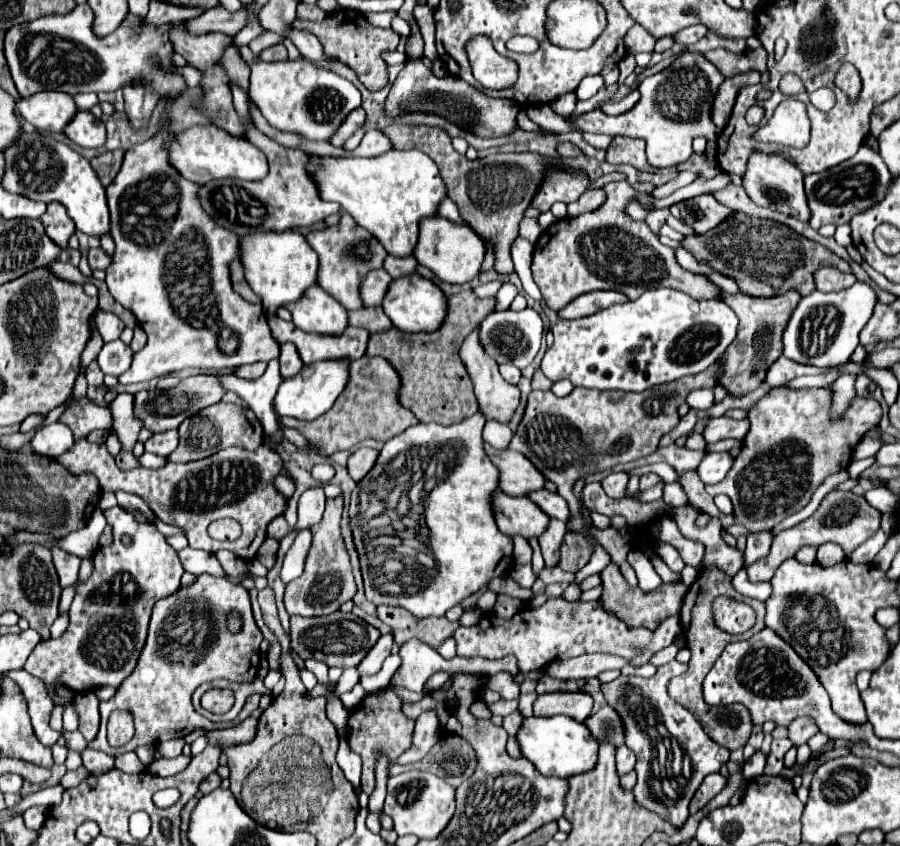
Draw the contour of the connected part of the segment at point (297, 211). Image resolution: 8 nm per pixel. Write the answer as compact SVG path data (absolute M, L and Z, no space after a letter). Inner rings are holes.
M232 86L232 96L234 96L234 108L244 122L246 138L257 148L268 156L270 172L264 180L258 182L246 182L246 180L236 180L236 178L224 178L216 182L208 182L200 188L200 202L202 208L226 230L234 234L250 234L256 230L274 230L274 232L284 232L288 228L300 228L300 226L312 226L320 220L324 220L330 214L338 214L340 206L332 202L324 202L320 198L320 190L308 170L310 158L302 150L292 150L286 148L268 136L264 136L260 130L254 128L254 124L248 122L248 98L246 94Z

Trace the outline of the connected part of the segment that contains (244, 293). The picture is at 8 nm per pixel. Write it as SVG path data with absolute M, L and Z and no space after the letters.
M232 260L230 264L230 272L232 272L232 288L248 302L252 304L260 304L260 298L256 298L254 290L250 290L248 282L244 282L244 266L240 266L240 260Z

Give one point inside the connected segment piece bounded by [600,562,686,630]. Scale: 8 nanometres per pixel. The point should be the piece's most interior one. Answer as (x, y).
(636, 608)

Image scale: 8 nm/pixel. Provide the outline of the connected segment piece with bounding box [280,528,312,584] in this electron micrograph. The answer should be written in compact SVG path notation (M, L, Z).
M308 528L304 530L298 530L296 534L296 540L292 542L290 550L286 552L284 556L284 564L282 564L282 570L280 570L280 578L284 584L292 582L294 578L298 578L304 570L304 558L308 554L308 548L310 548L310 542L312 542L312 534Z

